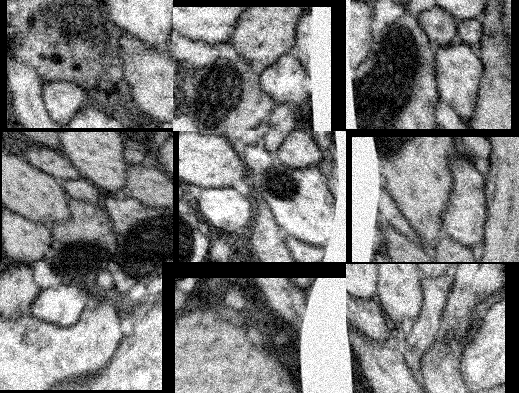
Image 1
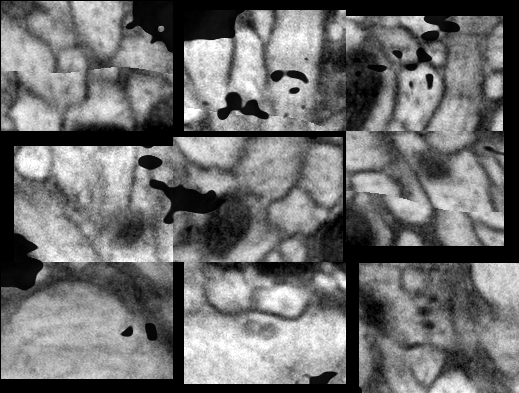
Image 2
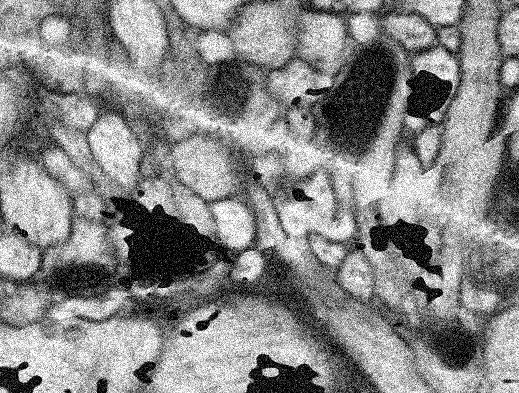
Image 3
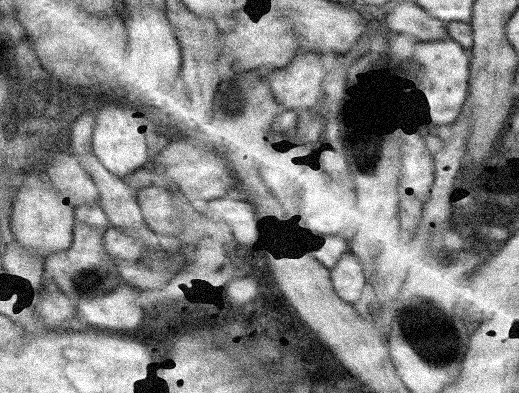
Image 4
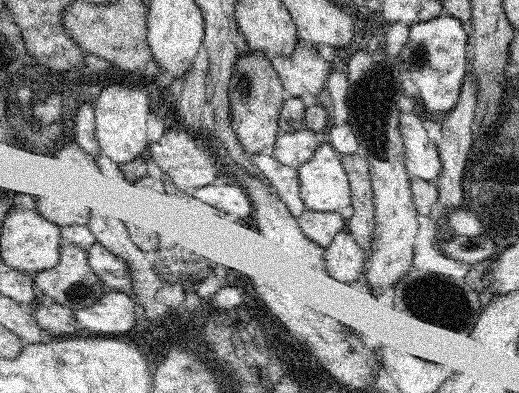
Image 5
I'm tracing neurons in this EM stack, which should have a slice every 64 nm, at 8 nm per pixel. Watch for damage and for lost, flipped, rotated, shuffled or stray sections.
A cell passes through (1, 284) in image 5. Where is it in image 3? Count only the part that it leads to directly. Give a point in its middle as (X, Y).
(85, 265)

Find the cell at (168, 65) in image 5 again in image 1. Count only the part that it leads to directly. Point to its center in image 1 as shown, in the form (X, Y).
(139, 2)

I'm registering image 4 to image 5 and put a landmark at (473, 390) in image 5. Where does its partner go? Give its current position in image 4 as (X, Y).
(471, 392)

